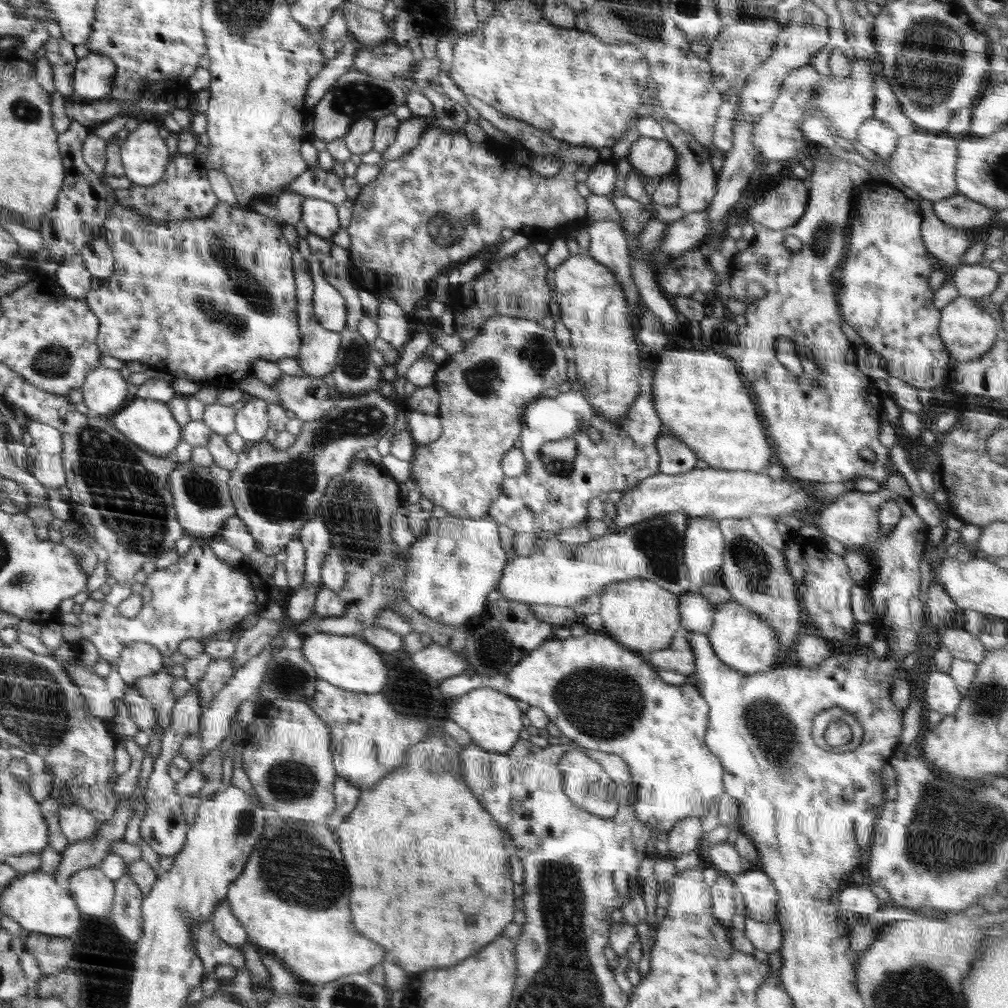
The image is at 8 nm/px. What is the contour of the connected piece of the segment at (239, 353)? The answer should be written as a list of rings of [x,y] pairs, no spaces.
[[[218,201],[213,211],[204,218],[178,219],[167,223],[153,223],[133,208],[123,207],[116,202],[105,218],[106,239],[113,254],[113,273],[101,282],[101,290],[90,290],[82,298],[89,309],[98,317],[100,332],[97,334],[97,345],[102,355],[108,355],[123,361],[137,360],[145,367],[157,368],[172,377],[182,377],[203,386],[236,387],[251,373],[252,362],[269,360],[277,362],[280,358],[297,358],[301,338],[297,317],[297,299],[293,271],[292,249],[283,237],[279,224],[266,215],[252,210],[249,205],[229,205]]]

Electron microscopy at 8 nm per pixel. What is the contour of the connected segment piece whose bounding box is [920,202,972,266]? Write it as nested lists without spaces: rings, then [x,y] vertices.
[[[931,202],[921,207],[920,214],[923,218],[921,235],[929,254],[948,265],[964,264],[964,254],[972,245],[964,228],[942,222],[933,212]]]

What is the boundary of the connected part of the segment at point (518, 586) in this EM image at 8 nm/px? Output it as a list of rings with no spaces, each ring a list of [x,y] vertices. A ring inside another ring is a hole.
[[[683,511],[663,513],[652,519],[640,521],[634,526],[628,526],[624,530],[618,530],[614,534],[606,533],[601,538],[578,545],[577,548],[556,542],[556,534],[551,534],[545,540],[540,539],[536,542],[538,552],[534,552],[532,556],[516,555],[513,560],[508,560],[496,589],[506,600],[572,607],[587,596],[596,594],[600,597],[605,591],[605,586],[612,582],[642,578],[655,582],[668,592],[681,595],[693,589],[683,560],[686,528],[691,518]]]

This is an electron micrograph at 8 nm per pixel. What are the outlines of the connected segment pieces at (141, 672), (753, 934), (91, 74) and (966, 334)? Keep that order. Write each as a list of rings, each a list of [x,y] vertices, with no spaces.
[[[144,643],[130,645],[118,658],[118,674],[127,685],[132,685],[137,678],[158,672],[163,667],[163,657],[154,646]]]
[[[746,916],[744,929],[745,937],[758,949],[766,953],[774,953],[783,943],[781,926],[776,920],[758,922]]]
[[[89,53],[77,62],[74,74],[74,100],[79,102],[100,101],[110,93],[116,66],[110,58]]]
[[[960,295],[952,300],[948,306],[941,308],[939,335],[944,343],[945,350],[952,358],[952,365],[963,362],[965,365],[974,359],[979,359],[994,346],[998,324],[981,306],[976,306],[975,300]]]

